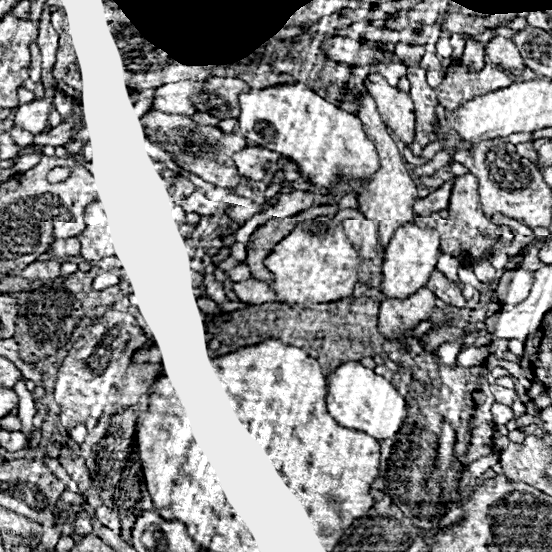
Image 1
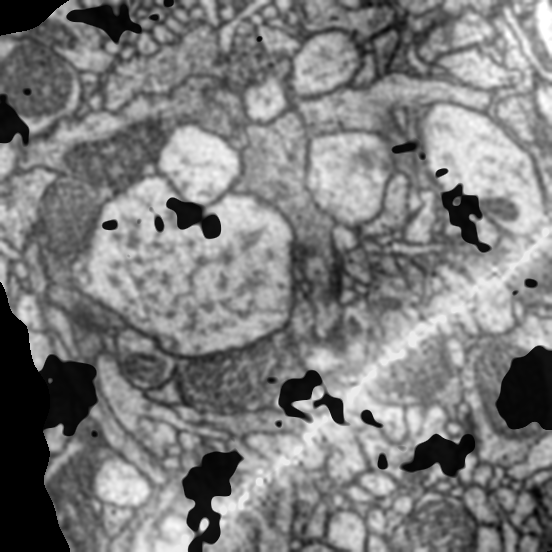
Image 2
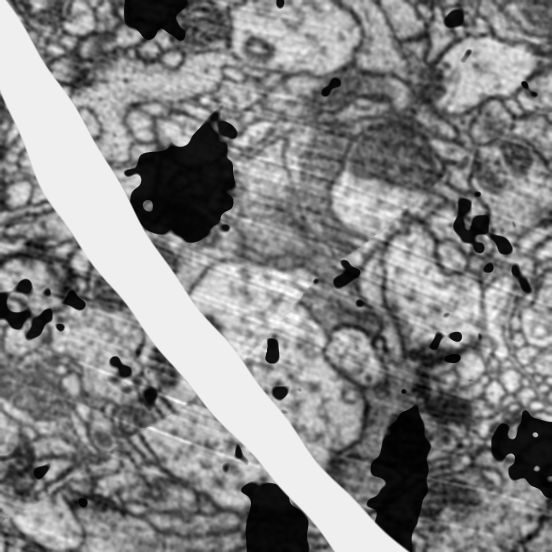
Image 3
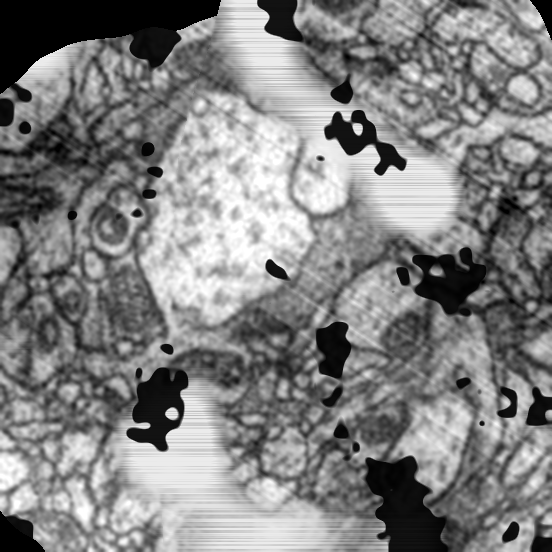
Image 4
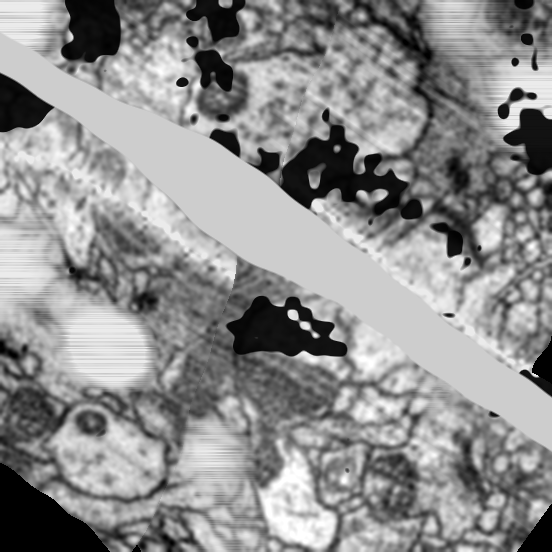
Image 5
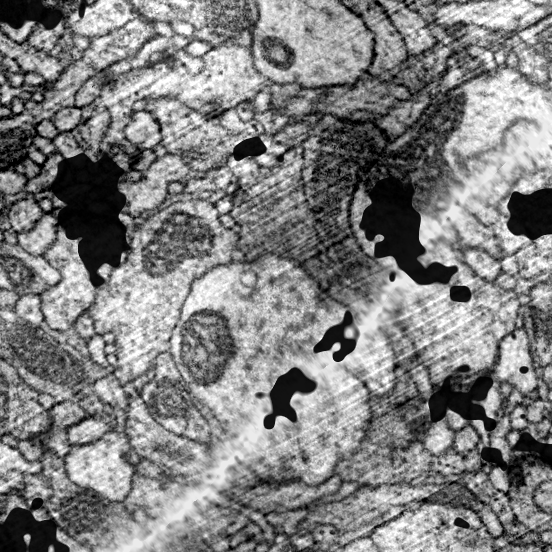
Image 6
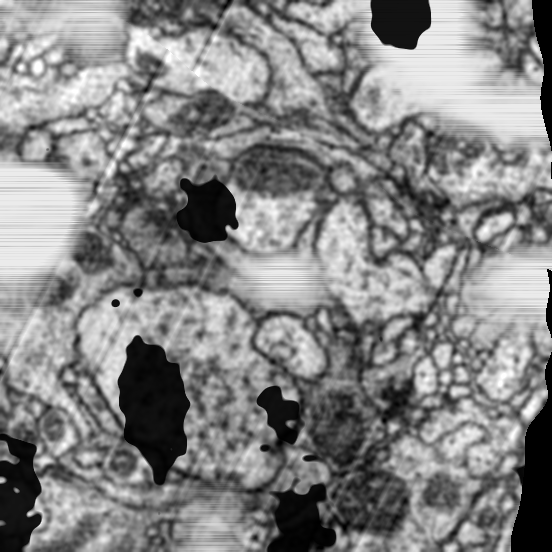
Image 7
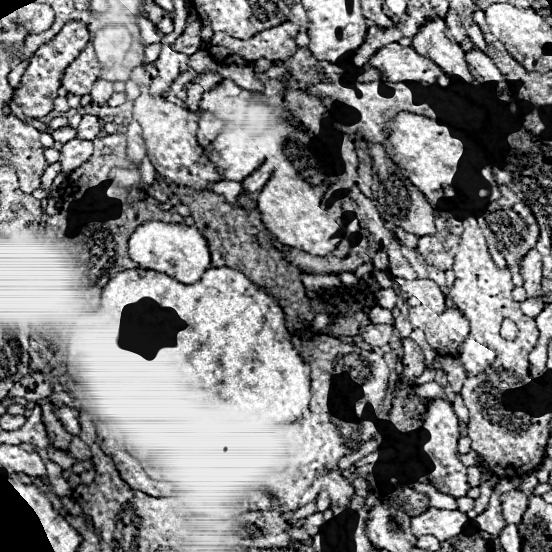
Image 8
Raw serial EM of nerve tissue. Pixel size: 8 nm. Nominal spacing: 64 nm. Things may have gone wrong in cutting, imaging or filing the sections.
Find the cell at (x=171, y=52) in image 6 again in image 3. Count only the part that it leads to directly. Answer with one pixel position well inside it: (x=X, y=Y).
(x=174, y=59)

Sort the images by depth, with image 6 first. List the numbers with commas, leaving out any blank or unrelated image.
6, 5, 3, 7, 8, 4, 1, 2

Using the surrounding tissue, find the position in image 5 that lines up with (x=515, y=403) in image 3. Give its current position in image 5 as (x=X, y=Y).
(x=544, y=230)

